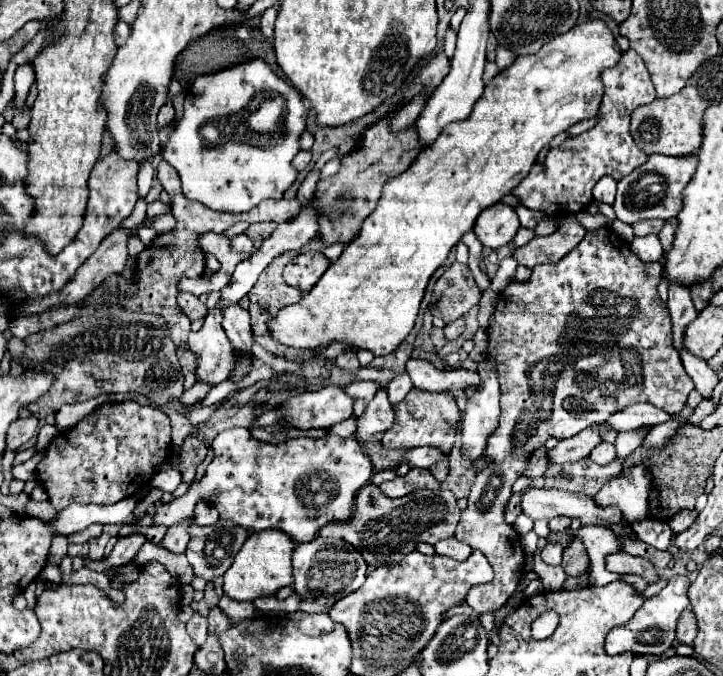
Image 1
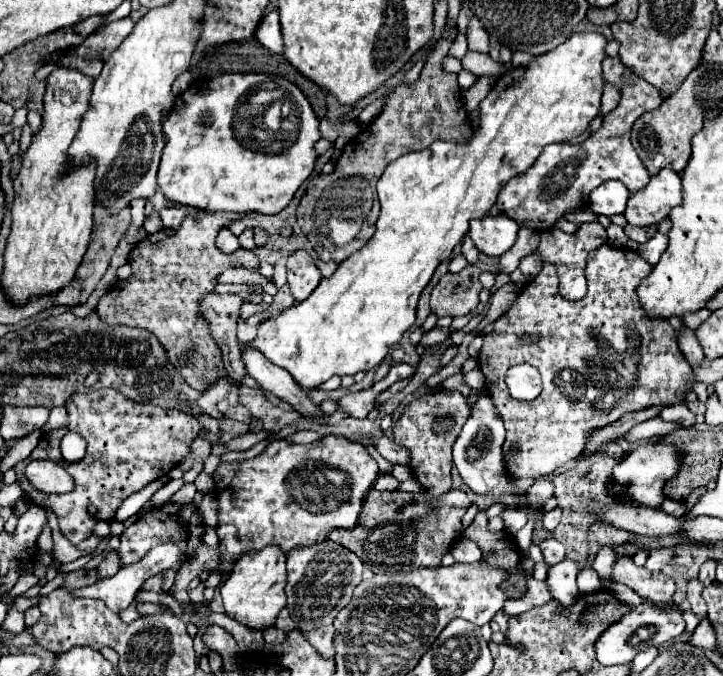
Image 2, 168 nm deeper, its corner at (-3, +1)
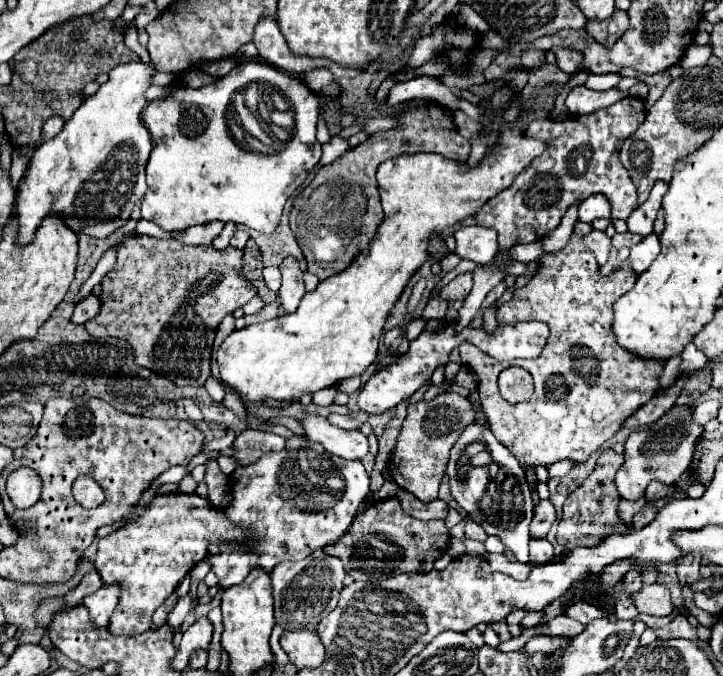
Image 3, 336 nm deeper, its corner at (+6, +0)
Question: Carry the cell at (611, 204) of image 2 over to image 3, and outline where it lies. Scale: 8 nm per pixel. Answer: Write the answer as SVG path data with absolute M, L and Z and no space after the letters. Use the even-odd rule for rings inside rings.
M593 194L579 204L579 220L591 222L595 218L611 220L611 202L605 194Z

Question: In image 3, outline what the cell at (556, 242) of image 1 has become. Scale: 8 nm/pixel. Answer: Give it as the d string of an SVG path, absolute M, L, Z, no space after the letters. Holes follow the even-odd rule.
M591 230L589 234L583 236L583 244L585 244L597 258L603 258L603 264L607 262L609 248L611 248L611 238L609 238L605 232Z

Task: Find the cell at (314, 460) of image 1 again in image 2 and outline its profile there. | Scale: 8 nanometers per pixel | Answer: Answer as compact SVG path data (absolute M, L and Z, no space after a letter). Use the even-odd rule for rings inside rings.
M326 435L320 441L314 441L314 443L308 443L308 445L288 445L286 441L272 441L258 457L246 459L246 461L234 461L234 463L220 463L220 467L216 471L220 473L220 479L216 481L216 497L218 497L218 503L220 503L220 509L218 509L220 511L220 525L218 525L216 533L218 533L220 545L222 545L222 573L230 573L234 563L242 555L246 555L250 551L260 551L260 549L264 549L264 545L280 545L284 553L290 553L294 547L306 547L306 545L316 545L316 543L326 541L332 529L354 527L358 523L358 515L362 511L364 497L374 487L374 483L378 479L378 465L366 453L366 447L356 443L356 441L350 441L346 437L336 437L336 435Z

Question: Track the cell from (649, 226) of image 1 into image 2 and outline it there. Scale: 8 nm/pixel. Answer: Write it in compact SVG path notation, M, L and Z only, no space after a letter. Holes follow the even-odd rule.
M626 225L624 233L626 233L628 239L632 239L636 243L644 243L656 233L656 227L632 227L632 225Z

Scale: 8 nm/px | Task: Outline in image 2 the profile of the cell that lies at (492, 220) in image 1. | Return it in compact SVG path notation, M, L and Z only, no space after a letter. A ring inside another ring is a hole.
M496 215L470 221L468 235L482 255L500 257L514 245L518 229L510 217Z

